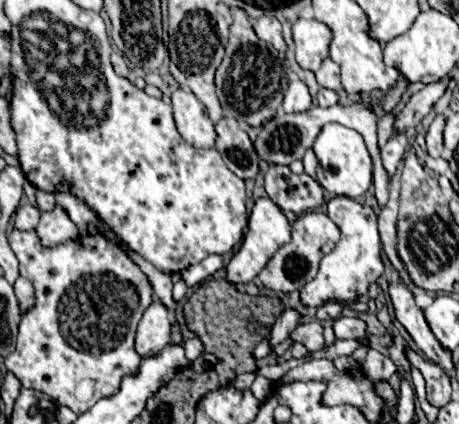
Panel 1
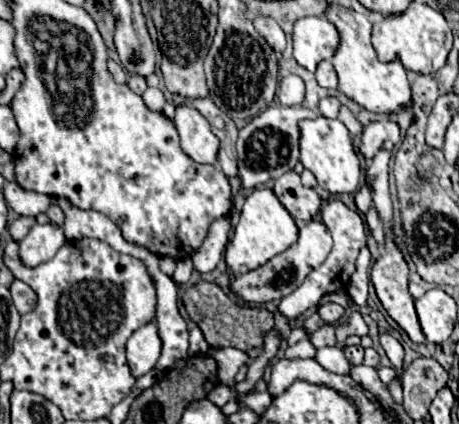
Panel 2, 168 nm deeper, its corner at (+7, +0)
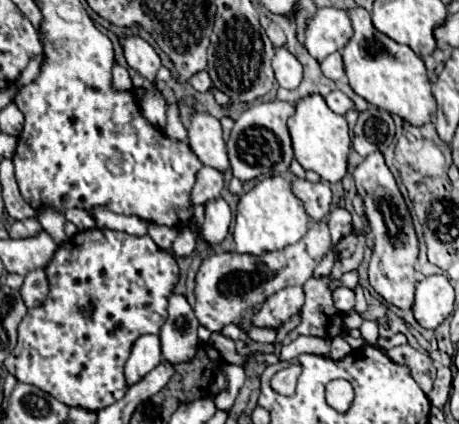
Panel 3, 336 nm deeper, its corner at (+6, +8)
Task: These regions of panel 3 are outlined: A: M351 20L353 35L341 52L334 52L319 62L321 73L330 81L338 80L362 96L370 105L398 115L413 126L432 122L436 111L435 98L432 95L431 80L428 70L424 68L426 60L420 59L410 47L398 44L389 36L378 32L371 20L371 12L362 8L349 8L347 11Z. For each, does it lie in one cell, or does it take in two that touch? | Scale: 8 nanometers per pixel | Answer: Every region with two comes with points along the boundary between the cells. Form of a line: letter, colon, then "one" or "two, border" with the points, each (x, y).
A: two, border (341, 52), (343, 66), (345, 80)

